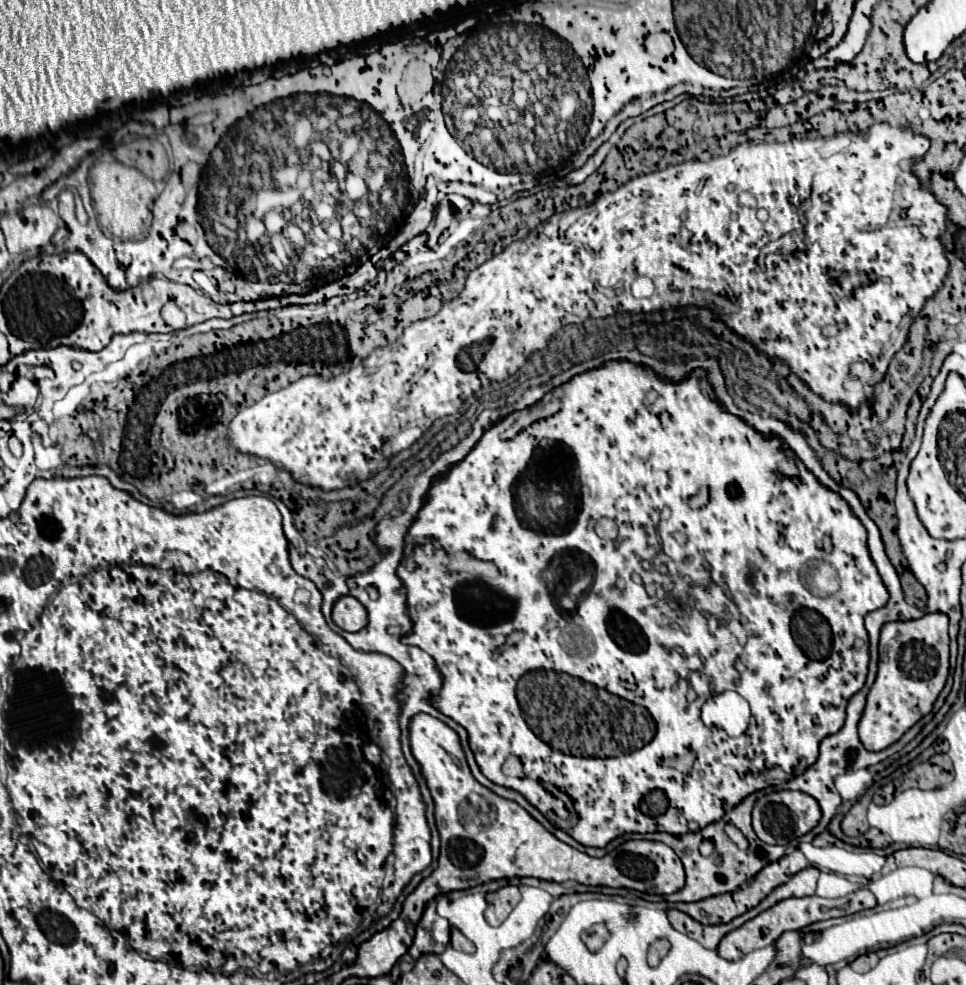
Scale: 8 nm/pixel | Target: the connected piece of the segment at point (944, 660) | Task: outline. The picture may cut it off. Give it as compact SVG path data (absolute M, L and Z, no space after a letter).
M927 613L921 619L887 623L881 629L879 641L879 673L867 695L867 705L859 721L859 739L869 751L883 751L897 743L921 717L929 715L935 699L943 691L949 677L949 635L947 617L941 613Z

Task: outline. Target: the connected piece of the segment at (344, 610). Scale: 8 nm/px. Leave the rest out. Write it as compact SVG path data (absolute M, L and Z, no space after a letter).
M347 595L335 603L333 621L343 631L351 631L351 633L357 633L357 629L365 629L365 625L369 625L365 607L351 595Z

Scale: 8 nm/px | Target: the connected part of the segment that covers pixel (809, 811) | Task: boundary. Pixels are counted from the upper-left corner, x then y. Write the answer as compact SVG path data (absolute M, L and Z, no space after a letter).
M801 791L767 793L753 807L753 829L755 829L757 837L769 845L787 845L787 841L795 841L795 839L807 835L819 823L819 819L821 819L821 807L817 805L817 801L813 797L809 797L807 793L801 793Z

